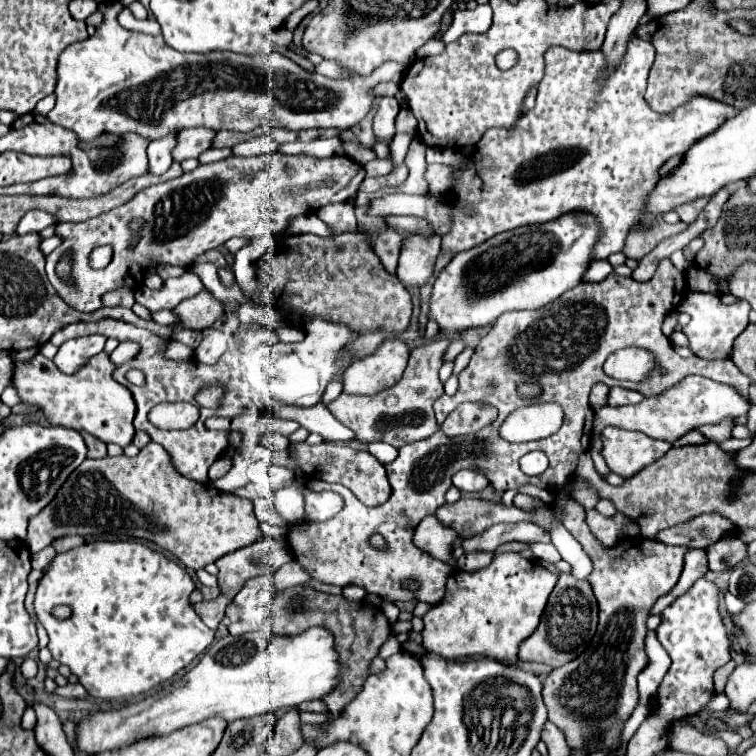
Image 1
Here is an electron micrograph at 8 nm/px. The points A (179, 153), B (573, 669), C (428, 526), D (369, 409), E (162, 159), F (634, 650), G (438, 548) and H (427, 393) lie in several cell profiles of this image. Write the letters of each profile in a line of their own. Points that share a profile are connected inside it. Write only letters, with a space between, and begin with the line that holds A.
A
B F
C G
D H
E

